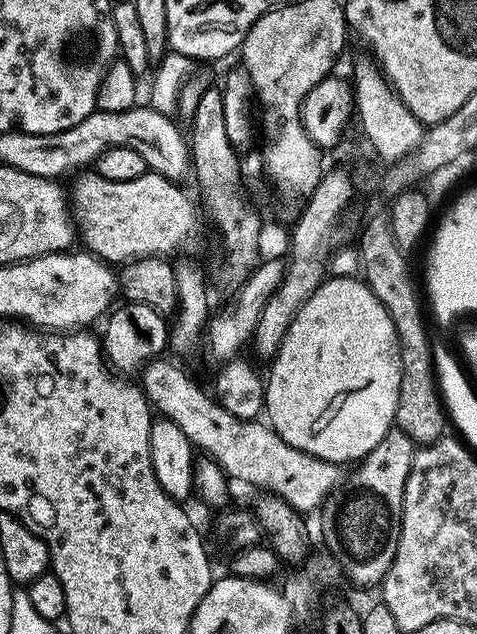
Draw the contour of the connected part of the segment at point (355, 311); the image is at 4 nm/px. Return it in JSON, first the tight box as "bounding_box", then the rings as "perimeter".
{"bounding_box":[265,275,402,463],"perimeter":[[[334,275],[322,282],[292,319],[270,366],[270,377],[268,373],[265,378],[268,424],[285,443],[310,456],[339,463],[361,462],[395,424],[402,378],[398,332],[380,299],[357,276]]]}

